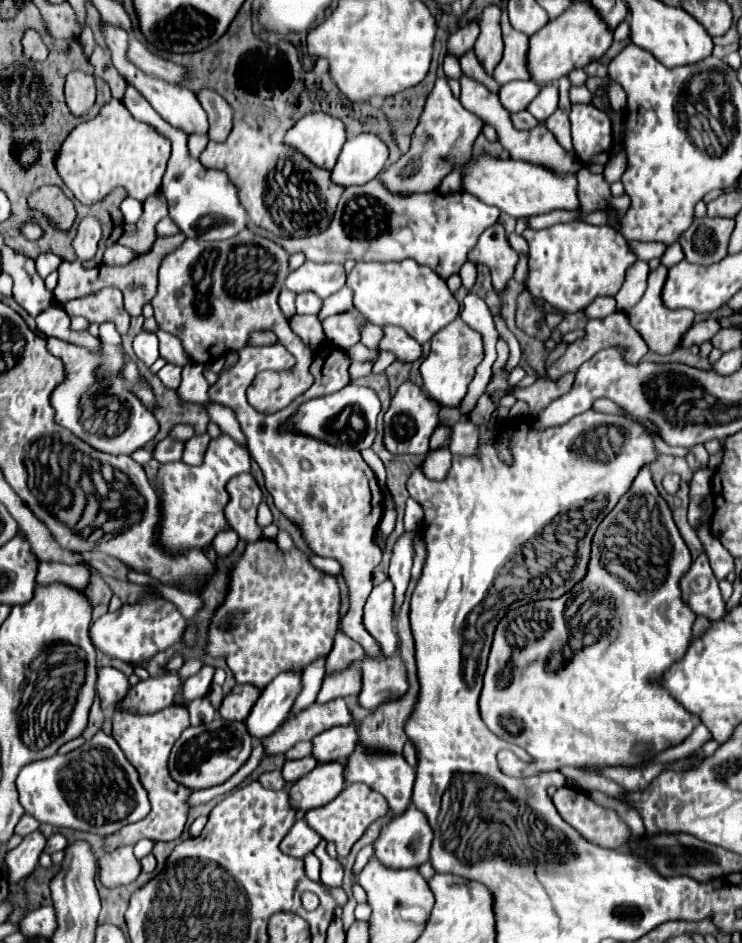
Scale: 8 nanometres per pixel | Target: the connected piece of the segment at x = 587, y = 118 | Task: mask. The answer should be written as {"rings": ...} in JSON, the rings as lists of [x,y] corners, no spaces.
{"rings":[[[572,104],[574,152],[584,164],[606,164],[612,148],[612,128],[608,116],[592,104]]]}

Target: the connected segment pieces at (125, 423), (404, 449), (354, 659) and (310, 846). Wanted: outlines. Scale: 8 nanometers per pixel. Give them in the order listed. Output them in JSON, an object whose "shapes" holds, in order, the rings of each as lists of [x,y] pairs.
{"shapes":[[[[112,322],[100,324],[100,342],[102,354],[96,356],[82,346],[68,344],[60,338],[48,338],[48,350],[64,362],[68,372],[66,380],[52,394],[56,422],[64,424],[64,428],[96,450],[106,454],[132,454],[156,436],[158,422],[118,376],[124,360],[120,352],[120,334]]],[[[410,380],[404,382],[396,390],[388,412],[384,414],[386,448],[392,454],[426,454],[430,448],[430,436],[434,434],[436,426],[440,424],[438,412],[440,412],[440,404],[436,400],[432,400],[428,394],[424,394],[422,388],[416,386],[414,382],[410,382]]],[[[336,634],[334,648],[326,658],[326,676],[348,670],[352,664],[358,664],[362,660],[364,650],[360,650],[360,646],[354,640],[346,638],[346,634]]],[[[298,820],[280,842],[280,850],[288,856],[304,858],[308,852],[314,850],[318,842],[320,842],[320,836],[316,836],[316,832],[312,832],[312,828],[304,824],[304,820]]]]}

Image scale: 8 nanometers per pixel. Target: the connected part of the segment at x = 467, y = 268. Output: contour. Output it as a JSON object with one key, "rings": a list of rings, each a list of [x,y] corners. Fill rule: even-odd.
{"rings":[[[467,261],[459,271],[462,284],[464,286],[473,286],[476,282],[476,265]]]}

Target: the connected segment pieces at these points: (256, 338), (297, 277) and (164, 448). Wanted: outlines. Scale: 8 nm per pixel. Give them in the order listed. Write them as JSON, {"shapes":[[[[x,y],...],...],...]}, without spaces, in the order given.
{"shapes":[[[[252,332],[252,340],[248,340],[248,346],[258,346],[258,344],[274,344],[278,338],[272,332]]],[[[304,262],[298,270],[290,272],[286,278],[286,288],[300,292],[314,292],[318,298],[328,298],[336,294],[346,284],[346,270],[342,264],[314,264]]],[[[164,438],[162,442],[154,444],[152,448],[152,458],[160,464],[168,464],[168,462],[176,462],[182,460],[182,450],[184,450],[184,442],[176,442],[170,438]]]]}

